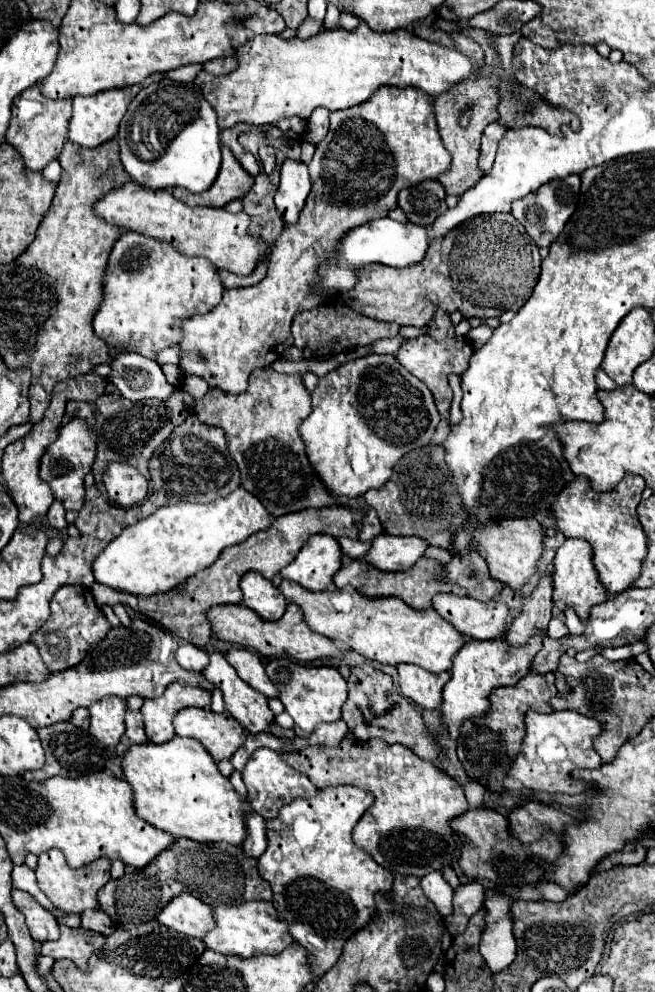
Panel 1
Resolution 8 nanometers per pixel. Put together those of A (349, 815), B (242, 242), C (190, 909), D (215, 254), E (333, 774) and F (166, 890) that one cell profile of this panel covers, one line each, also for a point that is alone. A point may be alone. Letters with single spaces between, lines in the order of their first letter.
A
B D
C
E
F

